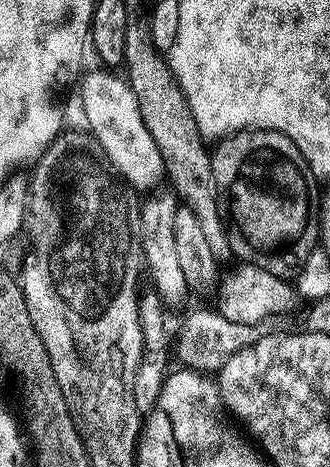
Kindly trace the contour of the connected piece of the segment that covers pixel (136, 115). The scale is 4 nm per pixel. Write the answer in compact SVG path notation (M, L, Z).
M103 71L107 72L91 72L88 76L86 73L78 85L79 100L83 103L83 116L91 127L87 128L90 135L103 148L112 169L122 176L136 193L154 193L156 191L154 188L165 180L161 150L157 150L157 142L153 142L153 134L149 134L141 118L139 103L130 83L122 75L114 76L111 73L114 71Z

